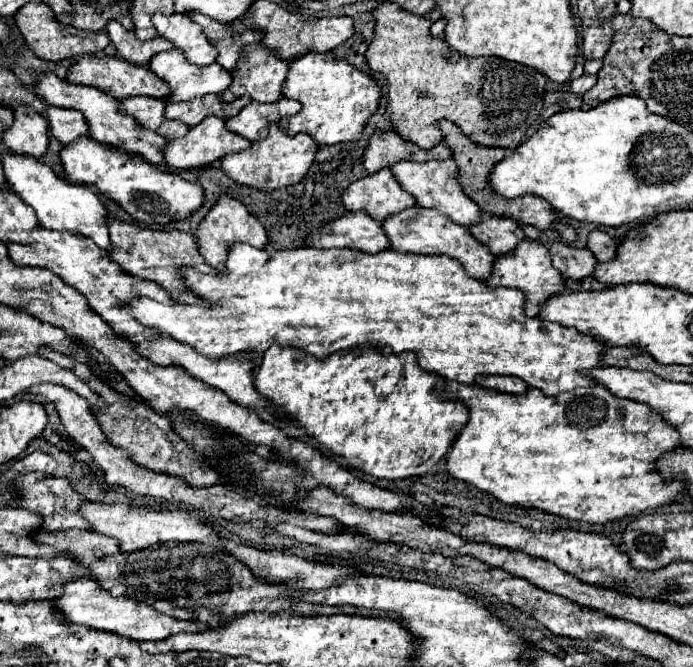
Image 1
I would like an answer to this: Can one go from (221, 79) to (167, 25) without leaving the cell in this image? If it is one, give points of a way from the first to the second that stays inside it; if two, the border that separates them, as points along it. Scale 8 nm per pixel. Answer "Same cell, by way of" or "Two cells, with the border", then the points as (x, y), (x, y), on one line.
Two cells, with the border (174, 47), (181, 50), (181, 52), (189, 59), (189, 62), (192, 62), (194, 65), (206, 66), (209, 64), (216, 63)

